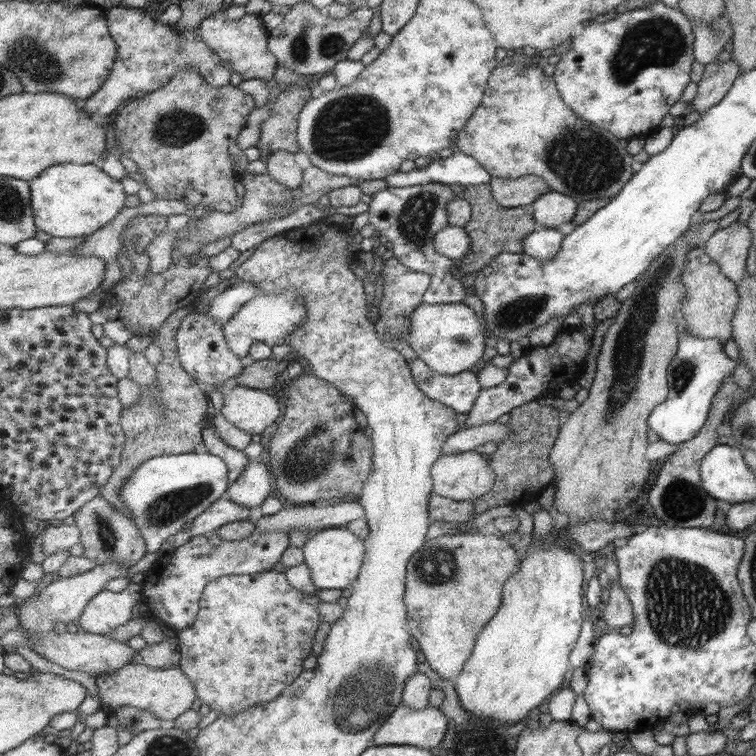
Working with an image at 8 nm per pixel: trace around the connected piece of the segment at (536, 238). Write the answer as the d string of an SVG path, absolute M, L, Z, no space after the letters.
M537 227L524 237L524 253L541 261L548 261L562 250L565 236L559 229Z

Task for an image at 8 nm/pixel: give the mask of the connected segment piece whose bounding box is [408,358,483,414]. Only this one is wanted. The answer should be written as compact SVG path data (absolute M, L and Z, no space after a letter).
M418 358L408 361L408 364L414 382L426 396L454 408L460 414L467 414L473 410L474 403L483 390L477 374L470 371L444 376L434 372L434 369L430 368L424 360Z

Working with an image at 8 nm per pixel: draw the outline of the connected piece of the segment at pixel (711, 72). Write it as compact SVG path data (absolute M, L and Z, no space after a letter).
M731 60L714 61L706 66L704 75L698 83L698 94L690 103L692 108L702 113L716 107L731 90L740 70L737 62Z

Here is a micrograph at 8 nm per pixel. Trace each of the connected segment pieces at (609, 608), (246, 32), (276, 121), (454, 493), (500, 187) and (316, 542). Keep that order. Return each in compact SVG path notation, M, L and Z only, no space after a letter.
M619 581L611 582L608 604L599 609L596 616L612 631L612 635L617 635L620 628L632 626L634 614L626 592L620 587Z
M216 11L200 23L199 32L204 44L222 61L228 62L230 71L239 74L243 81L259 79L267 82L275 78L276 57L268 52L268 34L256 15L246 14L238 20L230 20L224 11Z
M287 86L271 102L272 111L261 123L261 135L256 147L270 153L283 150L294 155L298 152L298 116L315 95L313 89Z
M478 452L440 456L432 470L433 493L453 501L474 501L492 489L497 473Z
M526 175L517 179L491 177L491 194L500 207L514 209L529 208L540 196L551 189L542 177Z
M344 527L329 528L311 535L301 550L303 564L308 566L312 583L317 590L348 589L348 586L357 580L365 561L365 542Z

